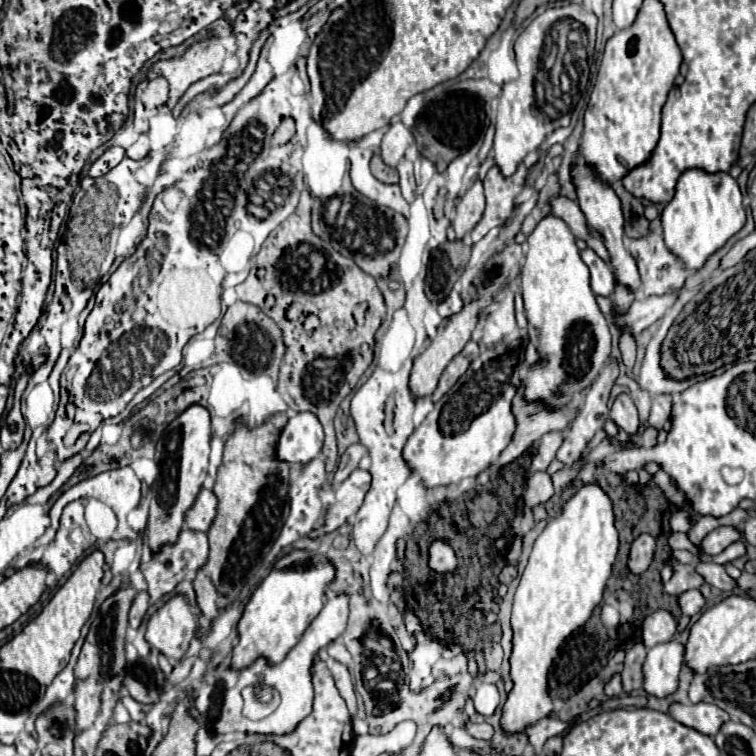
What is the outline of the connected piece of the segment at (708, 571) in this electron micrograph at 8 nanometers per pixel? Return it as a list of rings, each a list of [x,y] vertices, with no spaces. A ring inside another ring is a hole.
[[[696,562],[694,568],[696,568],[696,572],[704,578],[706,584],[710,584],[710,586],[714,586],[714,588],[718,588],[718,590],[724,590],[724,592],[728,592],[728,590],[734,588],[734,580],[726,574],[724,566],[720,566],[720,564]]]

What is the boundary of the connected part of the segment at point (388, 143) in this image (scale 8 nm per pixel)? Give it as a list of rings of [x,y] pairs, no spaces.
[[[394,120],[392,126],[388,128],[388,132],[384,134],[382,144],[380,144],[384,164],[396,166],[404,158],[404,152],[410,144],[414,144],[412,132],[400,120]]]

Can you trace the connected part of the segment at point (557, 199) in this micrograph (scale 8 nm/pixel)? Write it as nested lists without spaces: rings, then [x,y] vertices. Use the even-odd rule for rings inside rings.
[[[554,196],[554,198],[550,198],[550,206],[552,206],[552,212],[556,216],[560,216],[568,224],[568,228],[572,230],[572,234],[576,238],[582,238],[610,266],[610,254],[608,254],[604,242],[598,236],[590,234],[588,224],[586,224],[586,216],[582,214],[580,206],[574,200],[566,198],[566,196]]]

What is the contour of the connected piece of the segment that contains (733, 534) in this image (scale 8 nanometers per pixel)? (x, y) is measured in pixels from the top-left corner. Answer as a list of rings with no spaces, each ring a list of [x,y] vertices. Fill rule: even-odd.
[[[722,526],[722,528],[708,532],[704,540],[700,542],[700,548],[706,554],[720,554],[726,546],[730,546],[736,540],[740,540],[740,532],[732,526]]]

